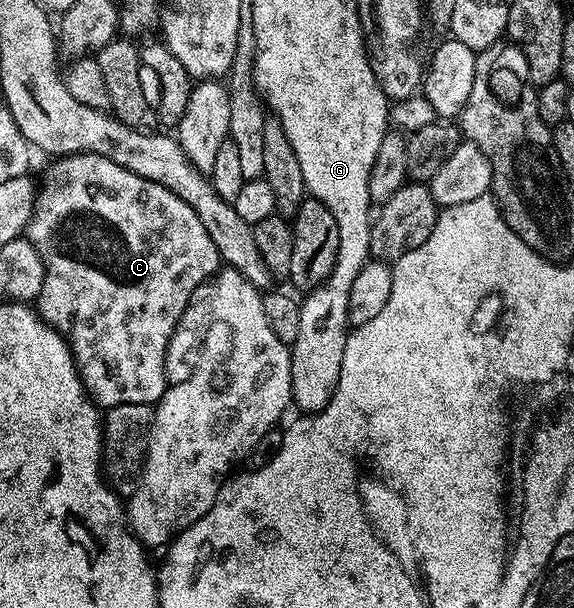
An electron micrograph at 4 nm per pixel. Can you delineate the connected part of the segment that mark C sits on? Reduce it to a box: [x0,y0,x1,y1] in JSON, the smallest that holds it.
[26,153,221,407]

